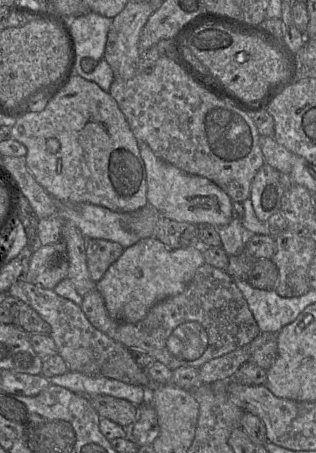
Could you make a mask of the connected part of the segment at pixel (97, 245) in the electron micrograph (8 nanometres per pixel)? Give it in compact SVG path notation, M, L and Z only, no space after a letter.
M86 239L86 260L94 282L102 279L108 268L122 255L124 248L117 242Z

